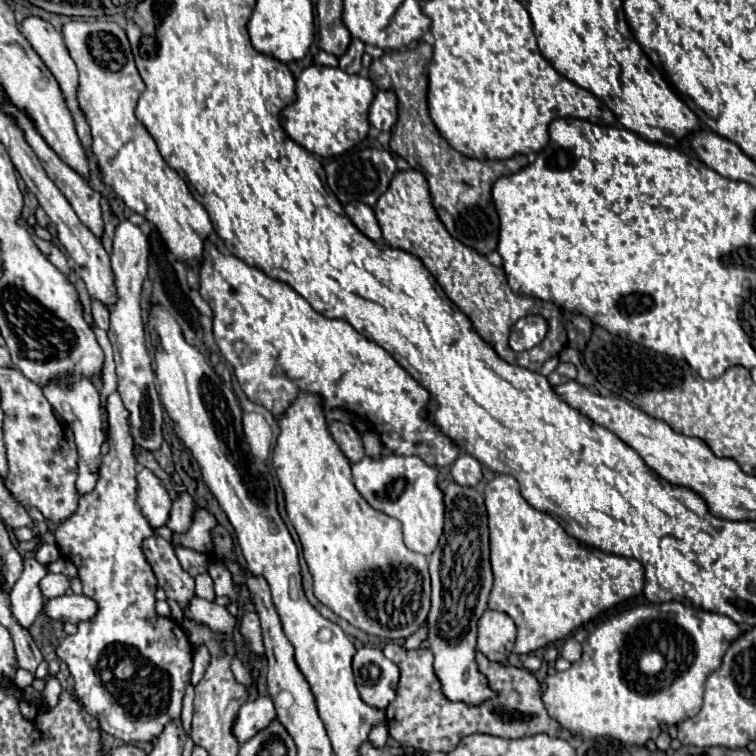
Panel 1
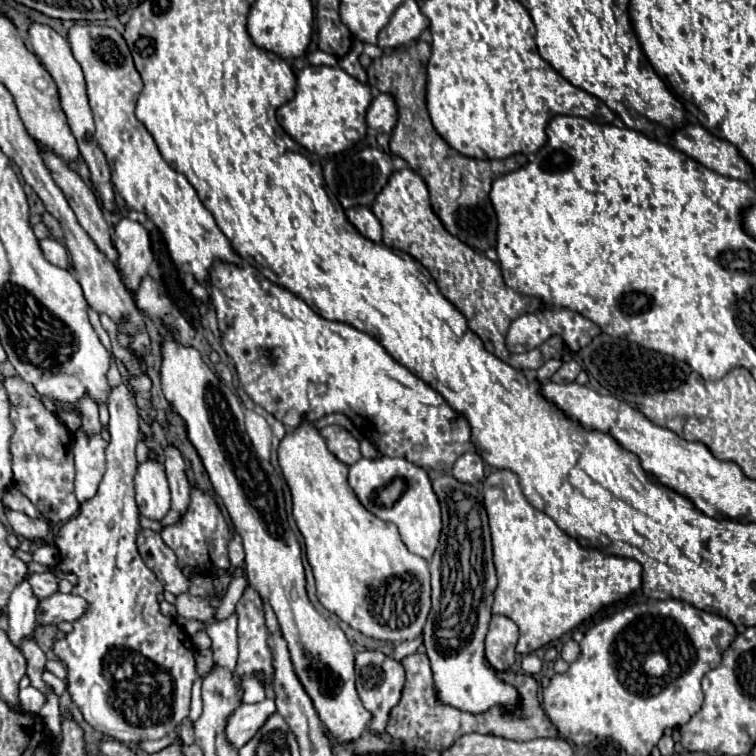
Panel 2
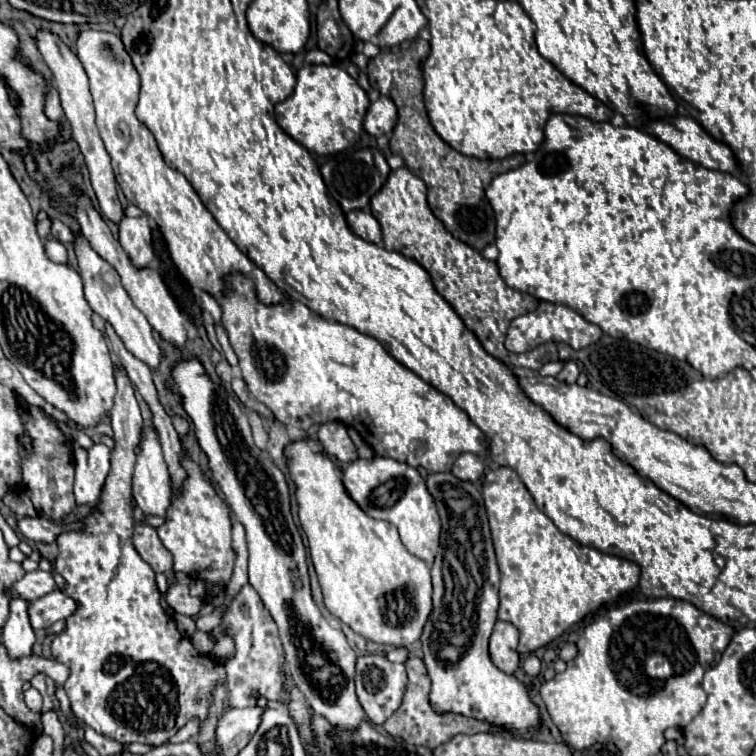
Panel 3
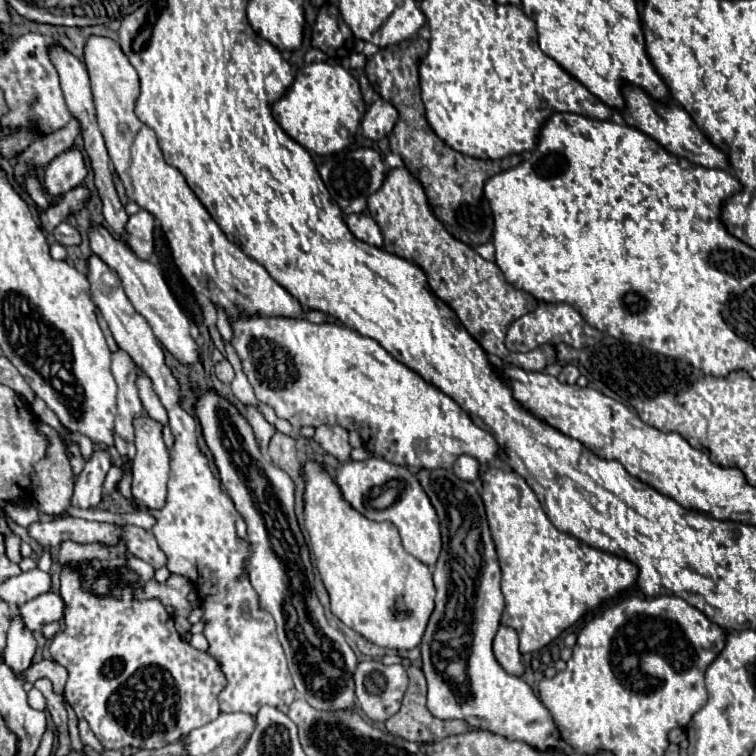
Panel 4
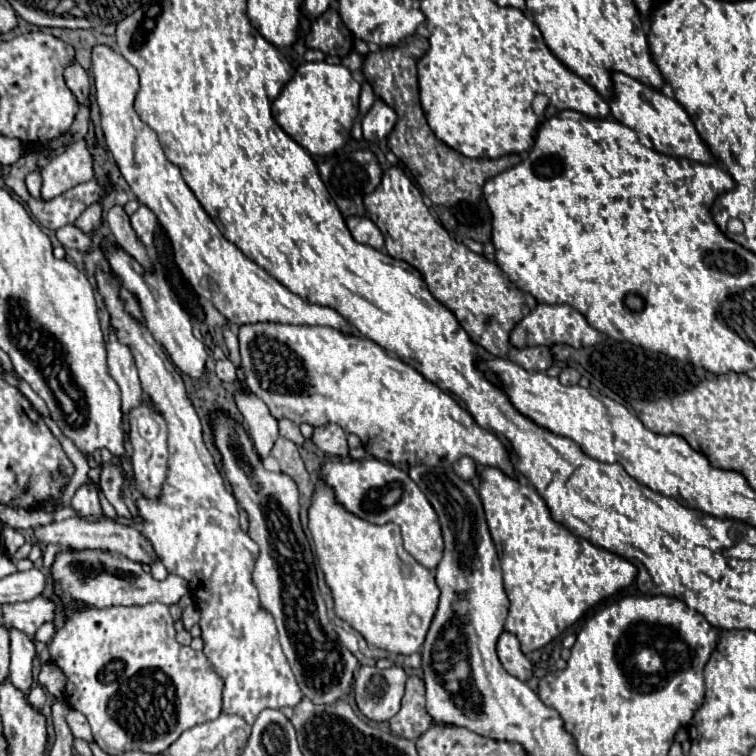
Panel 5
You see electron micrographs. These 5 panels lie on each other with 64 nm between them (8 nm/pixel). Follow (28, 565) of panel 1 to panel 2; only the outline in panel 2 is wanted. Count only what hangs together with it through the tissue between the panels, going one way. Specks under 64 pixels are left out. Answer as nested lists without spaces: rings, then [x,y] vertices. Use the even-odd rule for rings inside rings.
[[[32,572],[26,574],[26,578],[14,588],[8,600],[8,626],[6,632],[10,640],[18,646],[24,636],[30,636],[36,626],[36,608],[38,608],[38,598],[34,596],[28,578]]]

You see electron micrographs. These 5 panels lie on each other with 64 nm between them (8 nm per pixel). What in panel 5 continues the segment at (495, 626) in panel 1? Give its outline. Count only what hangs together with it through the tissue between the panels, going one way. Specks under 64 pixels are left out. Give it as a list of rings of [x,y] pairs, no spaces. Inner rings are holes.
[[[504,630],[500,634],[500,638],[496,642],[496,652],[498,652],[498,658],[500,658],[500,662],[502,662],[502,666],[506,668],[508,674],[512,674],[512,676],[516,676],[516,678],[520,678],[524,682],[533,675],[533,665],[522,654],[520,642],[512,632]]]

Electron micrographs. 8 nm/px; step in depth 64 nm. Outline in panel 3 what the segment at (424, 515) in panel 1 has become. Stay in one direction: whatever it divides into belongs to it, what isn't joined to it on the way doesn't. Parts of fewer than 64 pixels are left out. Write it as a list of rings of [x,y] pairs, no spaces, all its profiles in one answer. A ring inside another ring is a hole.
[[[374,456],[370,460],[358,458],[344,468],[342,480],[348,494],[366,514],[394,524],[406,550],[432,566],[440,546],[440,516],[434,498],[426,488],[426,480],[416,468],[382,456]]]

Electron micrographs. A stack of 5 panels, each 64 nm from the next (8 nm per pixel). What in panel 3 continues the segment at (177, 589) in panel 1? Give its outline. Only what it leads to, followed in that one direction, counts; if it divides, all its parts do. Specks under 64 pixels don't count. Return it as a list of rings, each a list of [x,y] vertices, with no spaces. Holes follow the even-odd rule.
[[[136,524],[134,528],[134,548],[142,556],[144,562],[150,564],[154,572],[166,574],[168,580],[174,580],[174,568],[172,568],[172,554],[162,546],[156,530],[152,526]]]

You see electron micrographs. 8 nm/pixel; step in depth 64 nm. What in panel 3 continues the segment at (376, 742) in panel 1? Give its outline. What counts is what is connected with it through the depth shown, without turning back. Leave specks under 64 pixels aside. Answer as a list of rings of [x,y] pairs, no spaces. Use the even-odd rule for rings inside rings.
[[[366,654],[366,656],[358,658],[358,662],[356,662],[356,694],[372,724],[384,724],[392,716],[392,712],[396,712],[396,708],[402,702],[404,688],[406,688],[404,664],[394,664],[394,662],[386,660],[384,654]]]

